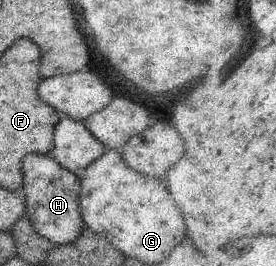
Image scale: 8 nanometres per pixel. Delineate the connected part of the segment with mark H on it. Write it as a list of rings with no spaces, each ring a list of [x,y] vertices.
[[[29,153],[21,161],[21,168],[24,176],[22,188],[27,201],[26,216],[34,229],[58,246],[74,243],[85,230],[80,207],[80,178],[49,155]]]

